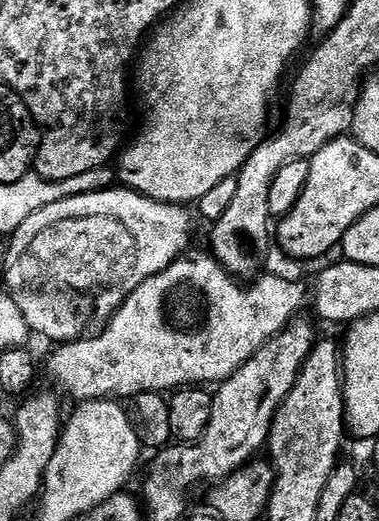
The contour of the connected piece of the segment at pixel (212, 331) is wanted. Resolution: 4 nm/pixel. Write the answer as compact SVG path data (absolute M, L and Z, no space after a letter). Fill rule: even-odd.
M189 251L166 270L154 274L154 278L146 278L95 334L61 343L48 360L55 387L65 397L73 396L73 401L83 402L131 398L143 392L168 394L181 386L216 386L229 380L266 342L303 313L304 288L298 281L264 274L253 279L249 288L243 288L243 283L224 269L215 256L204 252Z

